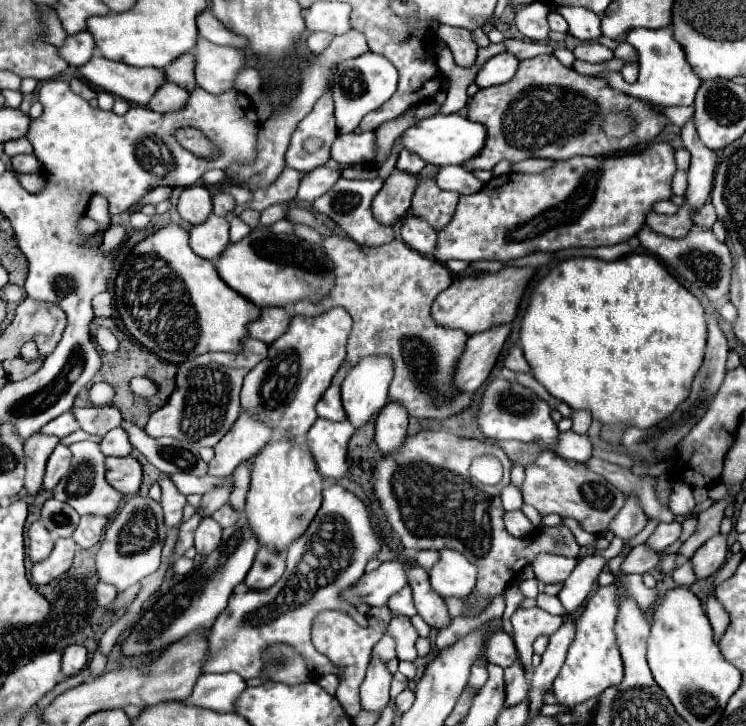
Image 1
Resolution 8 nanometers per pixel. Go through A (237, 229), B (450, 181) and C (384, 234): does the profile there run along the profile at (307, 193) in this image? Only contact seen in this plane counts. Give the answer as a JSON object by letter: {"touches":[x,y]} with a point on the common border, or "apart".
{"A":"apart","B":"apart","C":{"touches":[325,192]}}

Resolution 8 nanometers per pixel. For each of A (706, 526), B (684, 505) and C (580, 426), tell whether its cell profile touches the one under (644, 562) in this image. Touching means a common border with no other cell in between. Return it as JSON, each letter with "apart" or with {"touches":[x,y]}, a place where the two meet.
{"A":"apart","B":"apart","C":"apart"}

